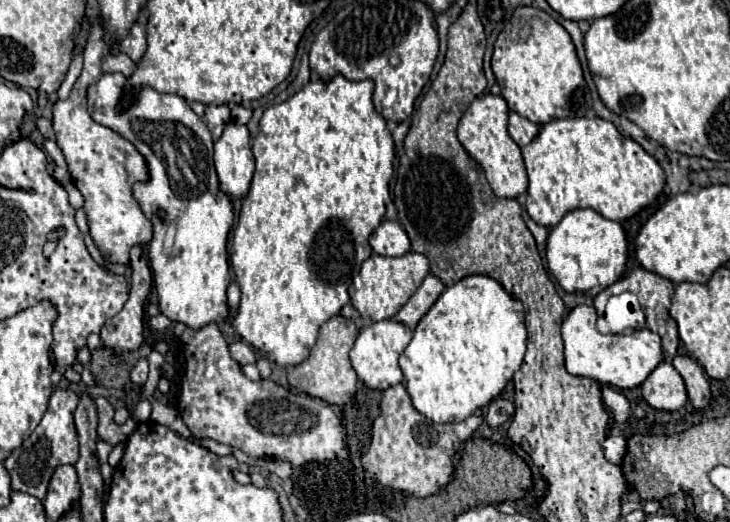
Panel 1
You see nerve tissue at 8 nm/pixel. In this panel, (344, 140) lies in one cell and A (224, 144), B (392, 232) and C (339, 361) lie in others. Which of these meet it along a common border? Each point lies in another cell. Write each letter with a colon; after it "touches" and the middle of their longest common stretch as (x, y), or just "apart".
A: touches (254, 167)
B: touches (371, 234)
C: touches (314, 345)

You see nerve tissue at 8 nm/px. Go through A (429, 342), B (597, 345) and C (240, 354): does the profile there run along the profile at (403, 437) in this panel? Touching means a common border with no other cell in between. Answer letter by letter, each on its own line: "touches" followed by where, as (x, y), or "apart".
A: touches (432, 419)
B: apart
C: apart

